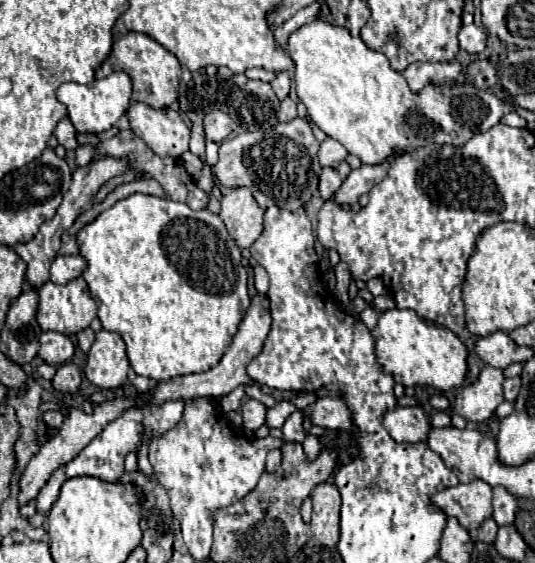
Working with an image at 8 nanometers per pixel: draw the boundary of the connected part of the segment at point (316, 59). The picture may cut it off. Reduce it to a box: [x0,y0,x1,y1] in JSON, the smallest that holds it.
[287,20,511,164]

